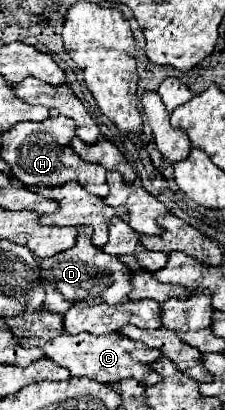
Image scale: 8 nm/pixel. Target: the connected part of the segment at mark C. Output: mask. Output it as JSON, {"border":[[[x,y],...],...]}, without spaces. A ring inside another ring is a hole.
{"border":[[[64,333],[52,341],[46,341],[42,345],[42,351],[54,363],[66,367],[72,373],[72,377],[86,377],[86,379],[94,379],[98,383],[136,379],[142,385],[156,385],[162,381],[160,375],[152,369],[152,363],[158,357],[162,357],[162,353],[144,343],[132,341],[120,333],[112,333],[112,335],[90,335],[90,333],[68,335],[68,333]]]}

